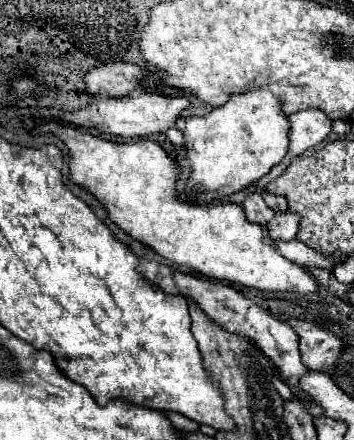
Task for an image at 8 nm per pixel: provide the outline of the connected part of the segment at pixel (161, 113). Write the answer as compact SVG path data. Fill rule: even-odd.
M140 93L140 95L130 95L126 99L94 99L88 107L66 113L58 109L40 109L34 111L36 117L62 117L78 127L84 129L96 129L100 133L110 133L116 137L148 137L152 133L164 133L170 127L176 127L176 121L180 119L182 111L188 109L190 103L184 97L162 97L162 95L152 95L152 93Z

